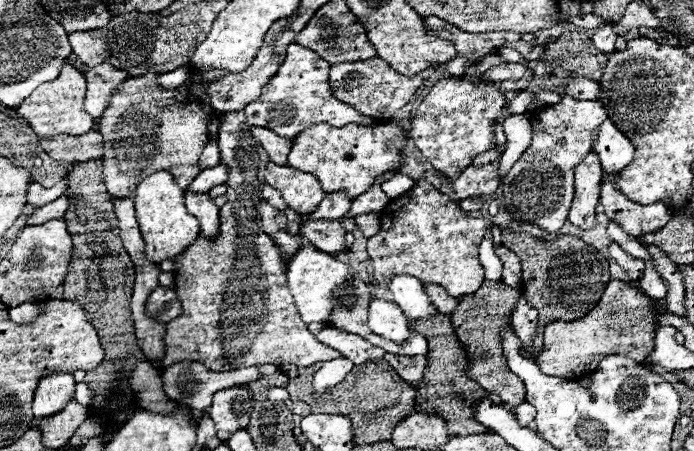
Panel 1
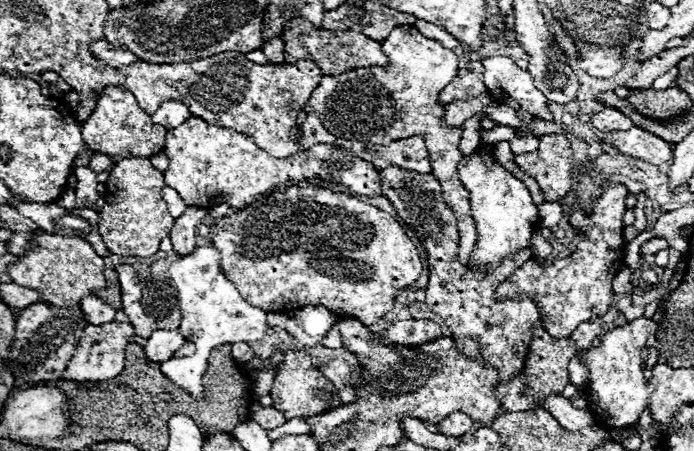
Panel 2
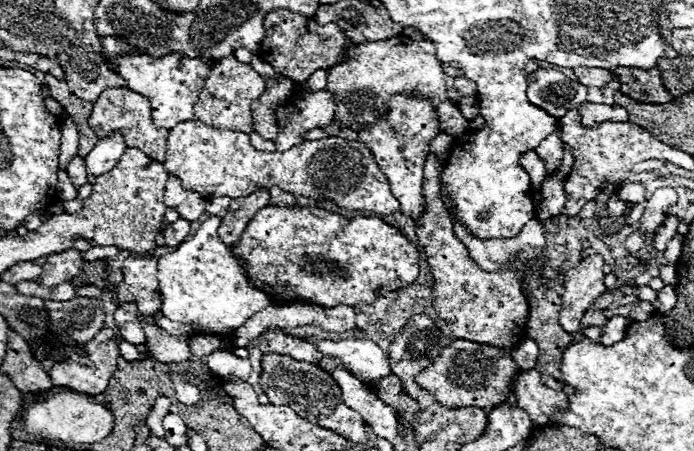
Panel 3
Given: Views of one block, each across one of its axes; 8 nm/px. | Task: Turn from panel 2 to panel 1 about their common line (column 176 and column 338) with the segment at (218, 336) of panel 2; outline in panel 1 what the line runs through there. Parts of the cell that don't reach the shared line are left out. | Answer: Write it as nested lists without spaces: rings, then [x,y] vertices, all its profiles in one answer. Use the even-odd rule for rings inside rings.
[[[304,246],[296,252],[296,256],[290,262],[288,268],[288,286],[294,296],[294,302],[298,306],[298,312],[306,324],[310,322],[330,322],[330,314],[334,310],[334,290],[340,290],[344,282],[348,280],[350,266],[336,260],[334,256],[314,248],[314,246]],[[324,362],[324,366],[314,374],[314,398],[322,400],[324,392],[338,386],[352,368],[352,362]]]

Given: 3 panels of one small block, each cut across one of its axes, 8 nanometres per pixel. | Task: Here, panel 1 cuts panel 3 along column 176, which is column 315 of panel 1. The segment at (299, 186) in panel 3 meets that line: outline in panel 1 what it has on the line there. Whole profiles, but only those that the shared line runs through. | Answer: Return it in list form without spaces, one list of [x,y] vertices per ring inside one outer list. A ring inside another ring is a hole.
[[[374,118],[370,126],[354,122],[346,126],[330,126],[324,122],[314,124],[294,138],[292,152],[288,154],[288,166],[314,174],[326,194],[344,190],[346,196],[354,200],[386,172],[400,170],[400,154],[408,144],[404,134],[406,132],[398,122],[382,118]]]

